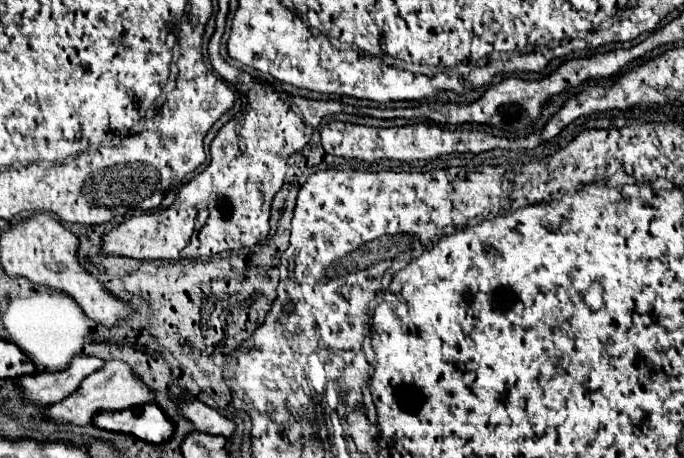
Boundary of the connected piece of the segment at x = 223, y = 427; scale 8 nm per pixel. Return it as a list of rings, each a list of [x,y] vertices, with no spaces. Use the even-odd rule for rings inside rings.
[[[178,400],[178,408],[180,412],[190,418],[196,424],[196,430],[206,432],[206,434],[220,434],[226,438],[232,438],[236,424],[232,420],[228,420],[226,416],[222,416],[220,412],[216,412],[214,408],[198,402],[198,400]]]

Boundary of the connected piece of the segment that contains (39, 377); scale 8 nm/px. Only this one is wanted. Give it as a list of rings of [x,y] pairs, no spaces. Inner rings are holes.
[[[78,356],[72,364],[62,372],[46,372],[46,374],[30,374],[20,378],[20,386],[24,390],[24,398],[38,404],[56,404],[66,396],[78,390],[78,384],[102,370],[104,360],[96,356]]]

